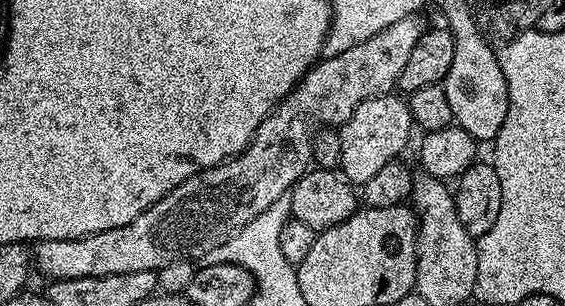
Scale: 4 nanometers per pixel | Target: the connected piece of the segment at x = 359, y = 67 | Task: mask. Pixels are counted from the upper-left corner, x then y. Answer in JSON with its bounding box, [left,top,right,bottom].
[36,16,427,280]

